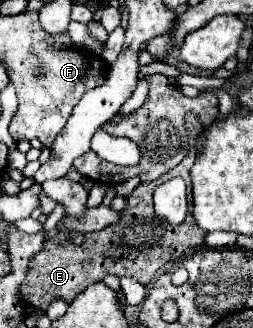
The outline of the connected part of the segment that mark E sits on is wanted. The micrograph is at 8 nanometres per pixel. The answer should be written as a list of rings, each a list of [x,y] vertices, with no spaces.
[[[186,114],[186,130],[188,130],[188,148],[190,148],[186,158],[176,168],[172,168],[170,172],[160,176],[160,180],[142,182],[130,196],[126,196],[128,206],[124,208],[120,222],[116,222],[100,232],[84,234],[82,246],[74,244],[74,240],[68,234],[58,232],[58,230],[44,234],[46,240],[44,240],[43,251],[31,259],[26,278],[21,285],[20,293],[25,302],[36,306],[36,308],[42,308],[42,310],[46,310],[50,300],[54,300],[54,298],[62,298],[70,304],[80,292],[86,290],[86,286],[100,282],[108,274],[136,278],[138,282],[142,282],[146,286],[152,282],[152,278],[158,274],[158,270],[162,270],[166,264],[176,262],[188,250],[204,244],[206,232],[202,232],[202,228],[198,228],[198,224],[194,224],[194,218],[190,212],[182,224],[174,226],[174,224],[168,224],[166,220],[158,218],[154,214],[154,204],[152,204],[154,188],[170,178],[180,176],[190,186],[190,166],[194,164],[194,158],[196,158],[196,140],[202,134],[204,126],[200,124],[200,120],[194,114]]]

